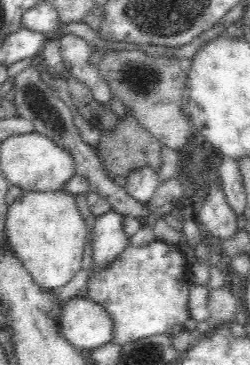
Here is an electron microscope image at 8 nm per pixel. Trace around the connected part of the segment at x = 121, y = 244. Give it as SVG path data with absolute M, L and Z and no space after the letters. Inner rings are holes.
M109 210L101 216L94 217L95 238L92 247L94 264L90 272L97 267L111 264L130 243L130 238L124 230L124 217L115 210Z

